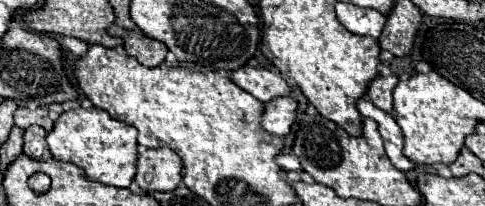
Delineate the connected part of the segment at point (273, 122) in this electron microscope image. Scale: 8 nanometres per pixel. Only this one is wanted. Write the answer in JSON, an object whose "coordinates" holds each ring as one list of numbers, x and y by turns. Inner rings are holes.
{"coordinates":[[283,96,273,100,271,104,265,104,263,128,271,134,287,136,297,120,297,106,299,102,293,96]]}

